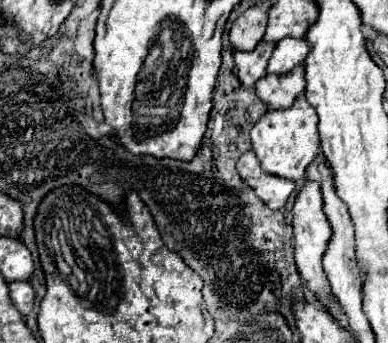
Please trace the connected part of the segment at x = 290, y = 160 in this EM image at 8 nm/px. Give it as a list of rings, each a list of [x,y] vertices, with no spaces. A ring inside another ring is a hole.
[[[300,94],[296,102],[286,110],[268,110],[250,132],[254,146],[252,150],[256,152],[262,168],[274,176],[302,182],[308,164],[320,154],[320,140],[316,126],[318,126],[316,110],[308,104],[304,94]]]

